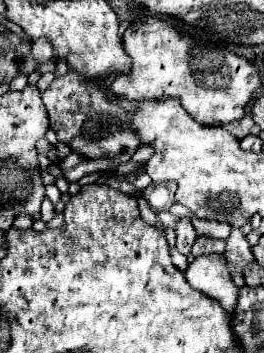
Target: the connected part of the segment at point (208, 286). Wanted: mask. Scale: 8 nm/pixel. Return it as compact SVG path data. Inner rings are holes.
M220 255L196 257L190 263L190 267L186 269L184 277L192 289L208 295L210 299L216 299L222 305L222 309L230 315L230 323L234 327L238 289L234 287L232 279L230 279L224 259Z

